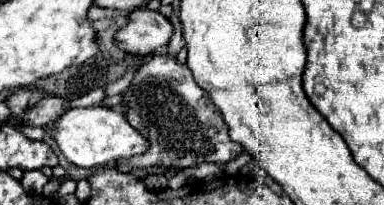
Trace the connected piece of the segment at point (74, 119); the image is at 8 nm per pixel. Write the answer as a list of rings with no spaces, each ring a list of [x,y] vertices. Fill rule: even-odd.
[[[103,105],[83,107],[83,109],[77,107],[63,113],[53,123],[53,137],[61,147],[63,155],[73,165],[87,169],[101,169],[107,165],[115,165],[119,159],[131,159],[135,155],[147,153],[149,147],[147,139],[127,123],[127,115],[123,115],[123,111],[115,111]]]

